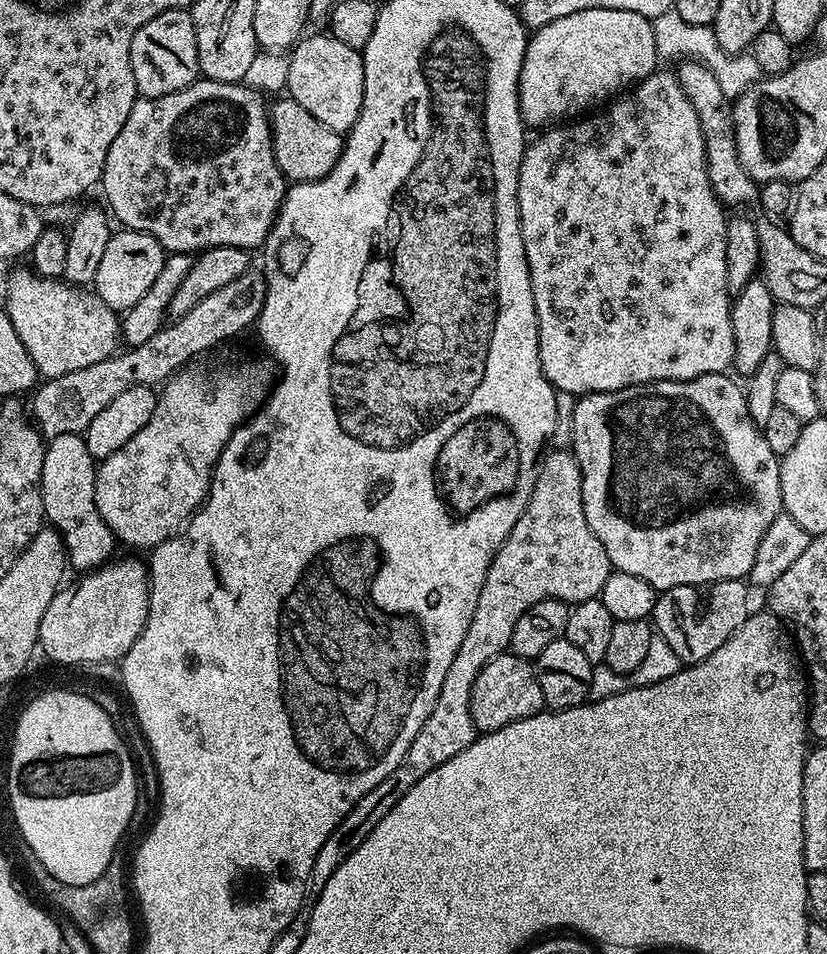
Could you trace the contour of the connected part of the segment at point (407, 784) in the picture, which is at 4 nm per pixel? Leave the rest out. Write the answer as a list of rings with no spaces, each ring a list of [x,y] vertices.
[[[552,450],[539,461],[534,490],[530,494],[530,502],[526,510],[522,510],[522,518],[514,522],[514,530],[506,538],[506,542],[498,550],[498,554],[490,562],[490,570],[486,574],[486,582],[482,586],[482,594],[478,594],[478,606],[474,606],[474,618],[470,618],[470,630],[466,630],[466,638],[462,638],[462,646],[458,646],[458,654],[454,654],[454,662],[450,662],[450,670],[446,670],[446,678],[442,681],[442,690],[438,690],[438,702],[434,702],[434,710],[430,718],[418,730],[414,742],[410,742],[410,750],[404,756],[404,760],[392,771],[391,778],[378,782],[370,794],[366,794],[342,818],[342,822],[322,842],[322,850],[318,850],[318,858],[314,858],[312,875],[310,877],[310,888],[313,893],[320,892],[322,886],[326,886],[326,878],[366,842],[366,834],[394,810],[394,806],[403,796],[406,795],[430,770],[438,770],[442,762],[450,762],[454,754],[462,754],[466,746],[470,746],[476,741],[478,735],[474,726],[474,718],[470,714],[470,690],[474,690],[474,678],[494,657],[509,651],[514,625],[518,623],[518,618],[543,600],[562,600],[571,606],[578,604],[582,600],[591,600],[599,597],[602,586],[606,582],[608,573],[613,571],[612,563],[608,561],[606,550],[602,542],[590,530],[586,522],[586,510],[582,510],[582,474],[576,461],[575,455],[571,451]]]

